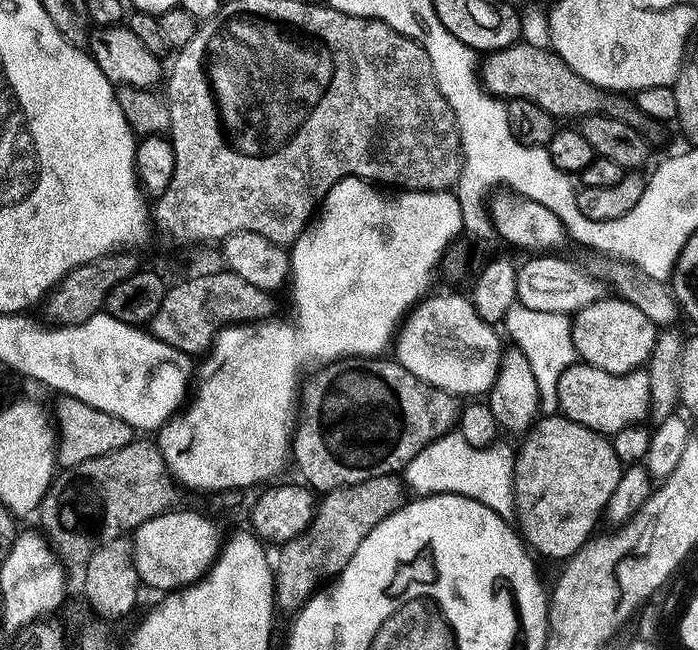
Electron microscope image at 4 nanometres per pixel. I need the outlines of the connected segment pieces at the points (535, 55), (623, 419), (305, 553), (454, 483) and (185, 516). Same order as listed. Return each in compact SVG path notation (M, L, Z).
M517 42L511 44L508 48L503 48L497 52L489 52L483 57L478 71L484 87L492 95L499 96L505 101L525 100L526 102L534 102L534 106L542 106L542 110L546 110L546 114L555 116L557 121L560 122L572 122L582 116L598 116L603 114L618 118L620 121L639 130L644 128L644 124L647 125L647 117L629 95L623 92L604 91L598 86L592 85L576 74L551 47L544 46L544 48L539 48L536 44L524 43Z
M575 362L558 378L557 402L563 415L610 438L618 430L626 430L626 426L649 419L650 378L644 370L610 374L593 364Z
M391 475L370 478L366 482L325 493L307 530L279 549L278 562L276 558L274 564L274 600L277 607L289 614L300 611L312 593L340 574L370 530L382 518L388 517L402 506L403 491L405 489L401 479Z
M459 431L448 432L442 438L430 442L420 451L414 459L402 470L402 480L409 489L413 488L417 497L421 496L439 496L442 492L449 492L455 496L465 496L471 500L482 502L494 514L498 514L502 519L511 521L516 515L516 495L512 491L513 466L515 464L515 449L510 445L497 440L486 448L475 448L466 442L466 438L460 436Z
M171 510L138 525L131 533L130 555L139 583L146 589L157 588L167 594L200 580L211 568L222 549L220 532L200 512Z

